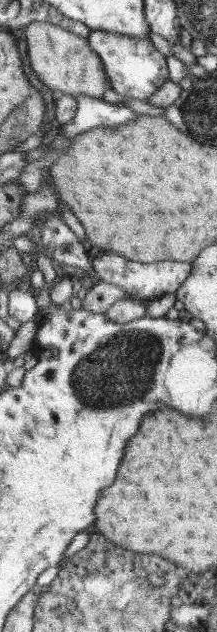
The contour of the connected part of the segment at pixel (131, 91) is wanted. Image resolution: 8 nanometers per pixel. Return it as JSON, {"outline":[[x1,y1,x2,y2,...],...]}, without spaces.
{"outline":[[92,31,88,41,92,49,102,57,109,78,112,80,113,90,123,98,149,102,153,93,170,81,166,57,161,55,148,39,133,38,107,31]]}

